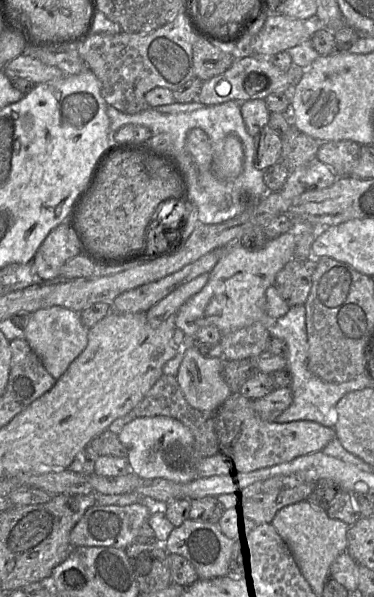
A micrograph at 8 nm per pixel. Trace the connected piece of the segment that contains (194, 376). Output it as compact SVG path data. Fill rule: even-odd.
M197 346L182 349L183 360L176 380L191 407L205 414L214 414L232 395L222 376L224 360L205 358Z

